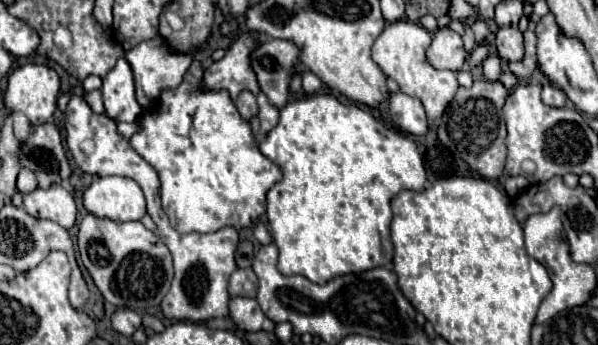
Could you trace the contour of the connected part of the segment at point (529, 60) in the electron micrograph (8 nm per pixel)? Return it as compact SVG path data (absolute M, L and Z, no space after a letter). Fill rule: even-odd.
M525 31L523 37L525 37L525 57L521 61L509 63L511 73L515 73L517 77L529 77L533 73L533 69L537 67L537 57L535 57L537 37L533 31Z

